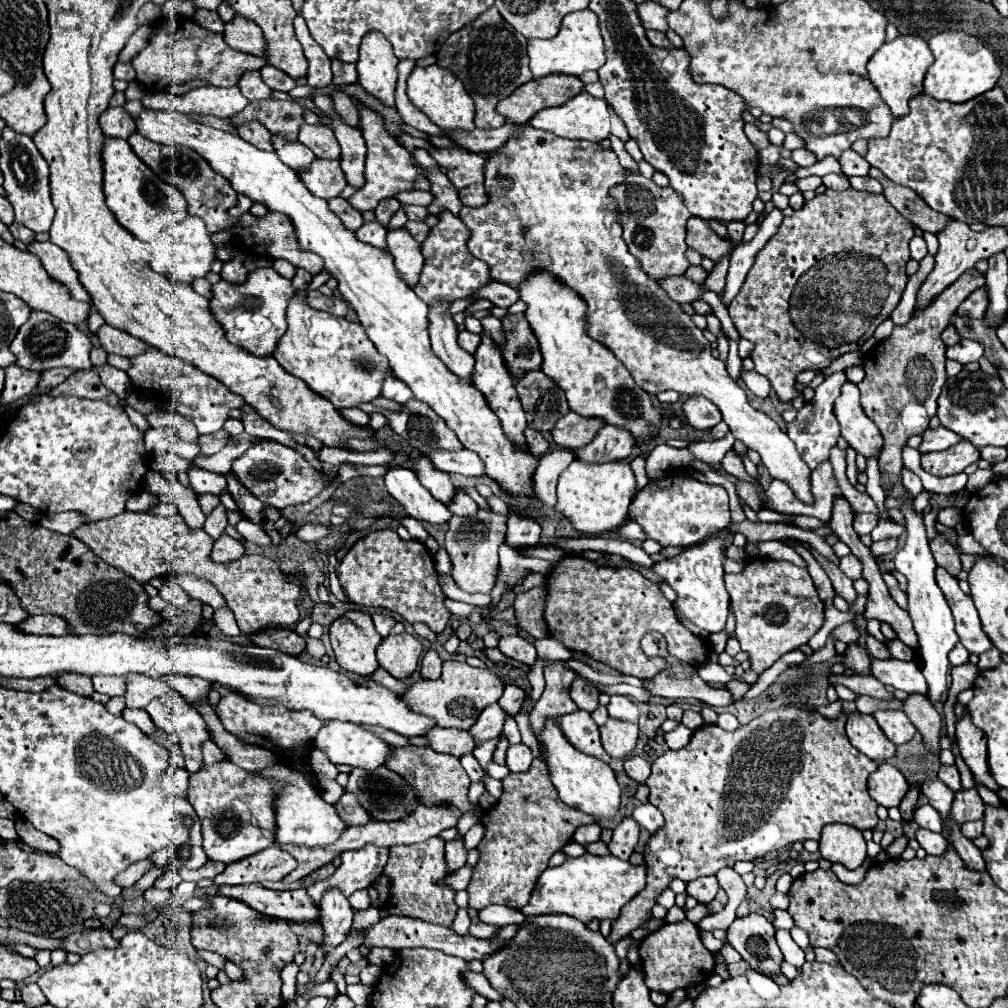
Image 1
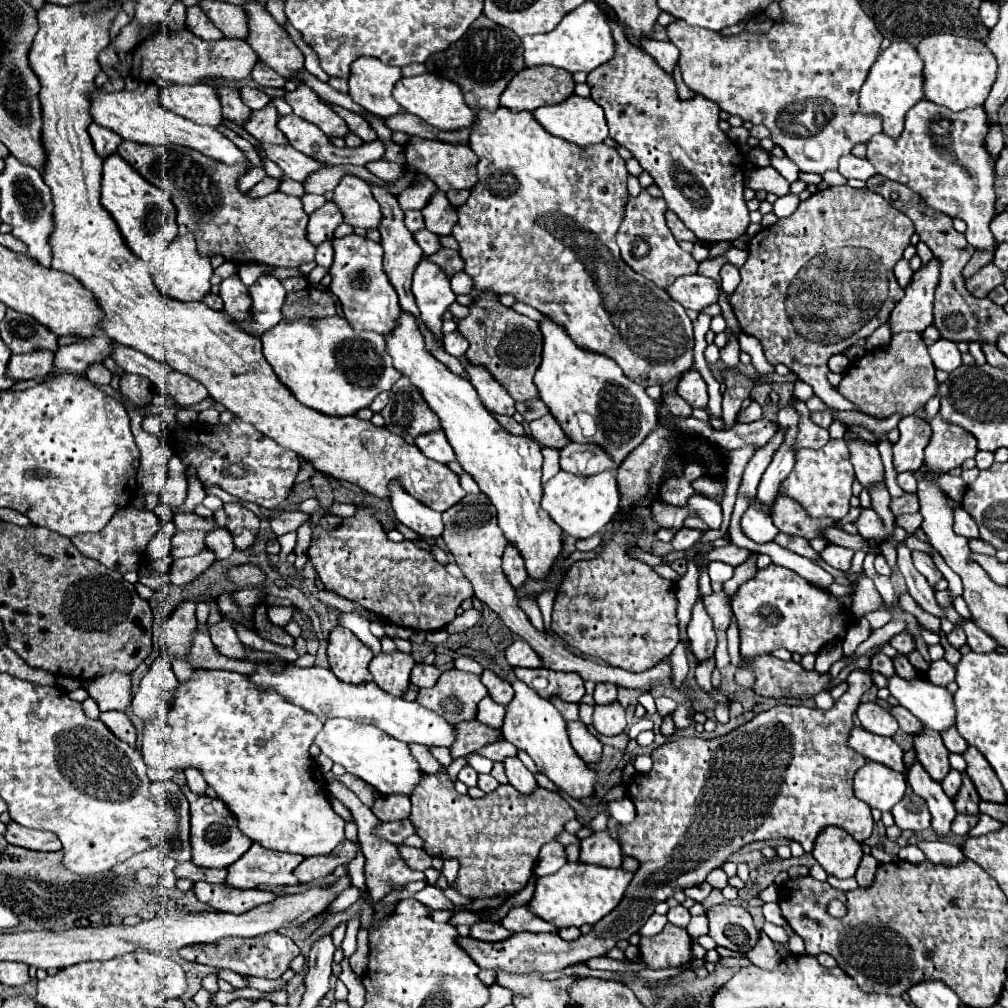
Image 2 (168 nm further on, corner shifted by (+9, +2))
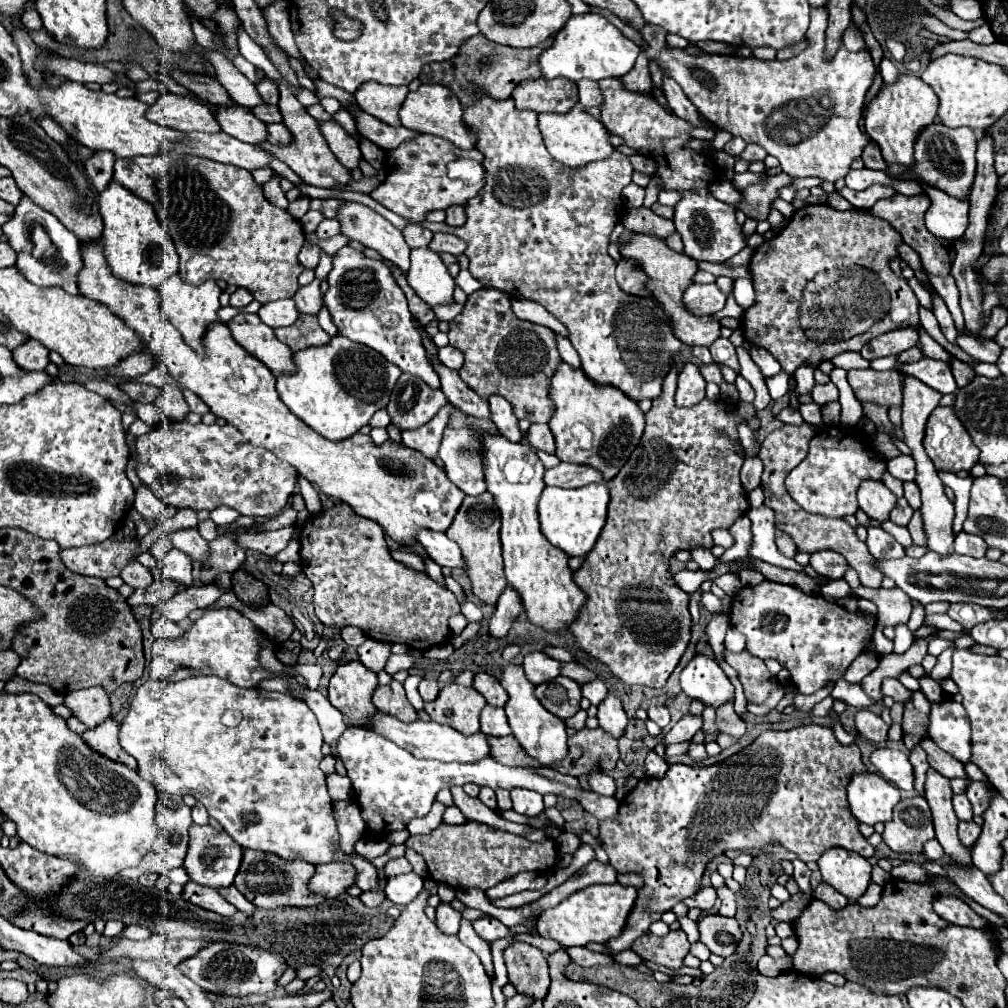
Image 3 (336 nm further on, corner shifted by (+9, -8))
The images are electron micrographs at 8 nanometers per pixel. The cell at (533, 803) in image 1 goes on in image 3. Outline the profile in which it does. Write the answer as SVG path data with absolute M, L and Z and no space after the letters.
M444 820L430 834L410 836L406 846L424 856L434 882L444 882L452 888L488 890L526 870L550 870L556 862L556 846L536 846L524 836L510 834L480 822L466 820L464 824L446 824Z

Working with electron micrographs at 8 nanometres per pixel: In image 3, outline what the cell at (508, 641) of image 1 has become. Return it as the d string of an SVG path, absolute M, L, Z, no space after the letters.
M544 652L526 654L524 656L524 662L522 662L522 668L524 668L526 678L534 686L536 684L542 684L542 682L548 682L548 680L554 680L560 674L560 662L558 660L552 660Z

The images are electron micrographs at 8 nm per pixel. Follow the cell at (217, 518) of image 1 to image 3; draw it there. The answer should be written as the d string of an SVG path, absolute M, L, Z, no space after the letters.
M172 548L164 562L160 564L164 572L164 580L180 580L184 584L192 584L192 558L178 548Z

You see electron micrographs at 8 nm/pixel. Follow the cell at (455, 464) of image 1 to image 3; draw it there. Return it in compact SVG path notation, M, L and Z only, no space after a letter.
M446 404L446 406L442 406L440 412L438 412L430 422L424 424L422 428L402 432L402 442L404 442L404 446L422 452L422 454L428 456L430 460L436 460L438 450L440 450L440 442L442 442L442 434L444 434L444 428L446 428L446 422L448 422L450 412L452 412L452 404Z

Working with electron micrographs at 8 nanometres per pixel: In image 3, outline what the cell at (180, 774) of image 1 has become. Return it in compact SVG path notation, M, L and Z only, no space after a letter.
M194 676L194 678L186 678L186 680L180 680L180 682L154 682L154 680L148 680L144 682L132 704L130 704L130 710L128 714L124 716L122 720L122 726L120 726L120 744L122 748L132 754L136 760L138 760L138 774L150 782L158 792L168 792L168 794L190 794L194 796L196 800L200 800L208 814L212 818L218 820L218 824L234 838L234 842L238 842L242 848L250 848L250 850L260 850L260 852L268 852L268 854L276 854L284 860L292 860L292 858L300 858L300 860L308 860L310 864L328 864L328 862L350 862L356 872L358 872L358 888L360 890L378 890L380 886L380 880L378 880L378 870L376 866L366 860L364 856L360 854L346 854L342 848L340 848L340 834L338 834L338 828L336 828L336 820L332 816L332 800L326 792L326 778L322 774L322 770L318 768L320 760L322 760L322 732L320 732L320 726L318 726L318 720L316 716L312 716L312 710L304 704L304 700L300 698L294 698L290 694L282 694L282 692L268 692L268 690L260 690L260 688L240 688L224 678L218 678L218 676Z

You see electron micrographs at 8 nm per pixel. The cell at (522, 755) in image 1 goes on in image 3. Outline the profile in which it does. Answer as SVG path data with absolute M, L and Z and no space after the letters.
M512 788L512 802L514 802L514 812L518 814L526 814L526 816L538 816L544 810L544 802L542 796L538 792L532 790L524 790L524 788Z

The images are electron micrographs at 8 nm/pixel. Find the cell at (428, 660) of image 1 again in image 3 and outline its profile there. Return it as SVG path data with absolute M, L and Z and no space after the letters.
M422 680L420 686L418 686L418 692L420 692L422 700L428 702L428 700L434 700L438 696L440 688L438 688L438 682L436 680Z

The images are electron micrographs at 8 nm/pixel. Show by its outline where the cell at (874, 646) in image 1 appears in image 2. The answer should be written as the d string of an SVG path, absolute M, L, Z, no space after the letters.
M876 654L876 656L872 658L870 668L872 668L874 672L880 672L880 674L882 674L882 676L886 676L886 678L890 678L890 676L894 676L894 674L896 674L892 660L890 660L888 656L884 656L884 654Z

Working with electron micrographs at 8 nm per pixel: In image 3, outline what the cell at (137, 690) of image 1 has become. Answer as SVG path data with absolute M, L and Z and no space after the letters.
M94 686L86 690L76 690L66 694L64 704L78 716L88 728L96 728L104 720L110 718L112 706L110 706L110 696L104 688Z

